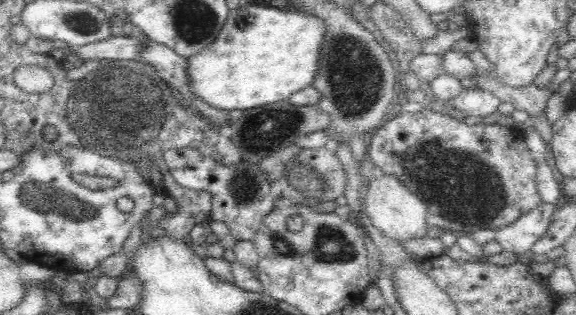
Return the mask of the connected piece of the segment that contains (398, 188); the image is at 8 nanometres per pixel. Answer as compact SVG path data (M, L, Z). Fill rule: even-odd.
M384 174L378 179L370 178L363 205L372 226L380 230L387 238L397 242L404 243L409 239L426 237L430 229L427 225L426 204L392 175Z

